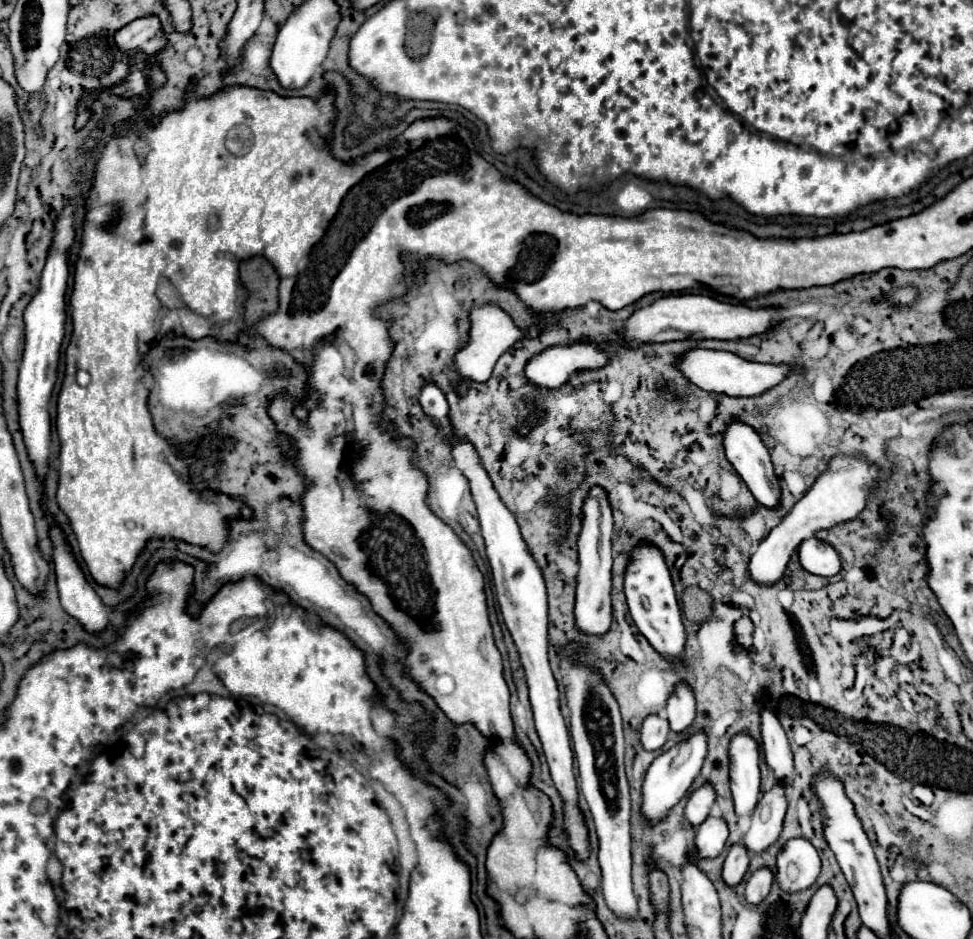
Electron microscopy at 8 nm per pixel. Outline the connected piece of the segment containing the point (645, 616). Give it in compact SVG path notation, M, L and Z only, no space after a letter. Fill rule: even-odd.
M639 545L631 553L631 563L625 573L625 595L633 623L637 625L639 633L651 643L651 647L669 663L683 663L685 659L685 625L681 619L681 609L675 597L673 581L669 569L665 565L663 553L653 545Z

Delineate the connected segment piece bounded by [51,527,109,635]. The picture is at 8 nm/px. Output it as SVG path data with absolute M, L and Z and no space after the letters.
M51 527L51 539L53 539L53 559L55 559L55 573L57 573L57 589L59 589L59 597L61 597L61 605L63 609L75 617L85 631L89 631L91 635L99 635L107 629L109 625L109 615L105 605L101 603L101 599L97 597L97 593L93 591L93 587L85 581L85 575L81 573L69 545L65 543L65 535L59 527Z

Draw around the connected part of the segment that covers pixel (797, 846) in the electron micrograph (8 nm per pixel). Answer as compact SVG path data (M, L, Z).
M789 839L777 855L775 881L781 891L803 891L809 889L821 871L821 859L817 849L807 839Z

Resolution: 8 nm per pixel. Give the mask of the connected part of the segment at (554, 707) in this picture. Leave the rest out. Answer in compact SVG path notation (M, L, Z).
M457 439L453 441L453 459L457 467L463 471L463 475L471 483L471 493L477 503L477 513L481 521L483 539L487 545L487 557L493 569L493 581L497 589L497 601L501 605L501 613L505 619L505 625L519 649L521 663L527 675L529 685L529 699L535 713L535 729L539 733L539 739L543 743L543 751L551 769L553 783L565 801L565 829L569 837L569 845L575 851L577 859L585 859L589 855L589 837L585 819L577 807L577 787L575 787L575 775L573 775L573 751L571 751L571 739L567 725L563 721L561 709L559 709L559 691L557 681L551 673L549 659L547 659L547 593L545 593L545 581L541 575L541 569L537 567L535 559L527 551L527 545L519 533L519 525L513 517L513 513L503 505L497 491L491 485L489 475L479 463L479 455L475 453L475 447L469 441Z

